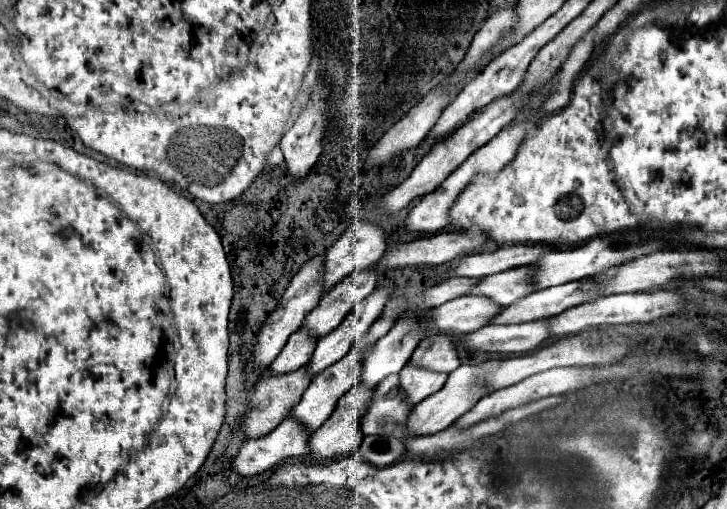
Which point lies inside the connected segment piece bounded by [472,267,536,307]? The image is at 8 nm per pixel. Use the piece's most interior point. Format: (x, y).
(506, 288)

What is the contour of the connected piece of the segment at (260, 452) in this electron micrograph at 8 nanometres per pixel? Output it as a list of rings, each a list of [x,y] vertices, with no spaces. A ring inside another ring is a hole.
[[[286,417],[276,429],[258,439],[248,439],[234,457],[234,469],[248,477],[264,473],[286,459],[308,453],[308,435],[292,417]]]

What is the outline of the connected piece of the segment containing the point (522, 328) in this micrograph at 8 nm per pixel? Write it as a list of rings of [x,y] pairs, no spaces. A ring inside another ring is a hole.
[[[546,319],[520,323],[520,325],[488,325],[466,335],[470,351],[490,353],[528,353],[538,349],[552,331]]]

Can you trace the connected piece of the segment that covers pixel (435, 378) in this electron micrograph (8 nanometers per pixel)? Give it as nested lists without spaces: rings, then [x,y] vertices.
[[[406,365],[400,371],[400,387],[410,405],[416,405],[428,395],[436,393],[444,383],[444,373],[424,373],[424,369],[412,369],[412,365]]]

